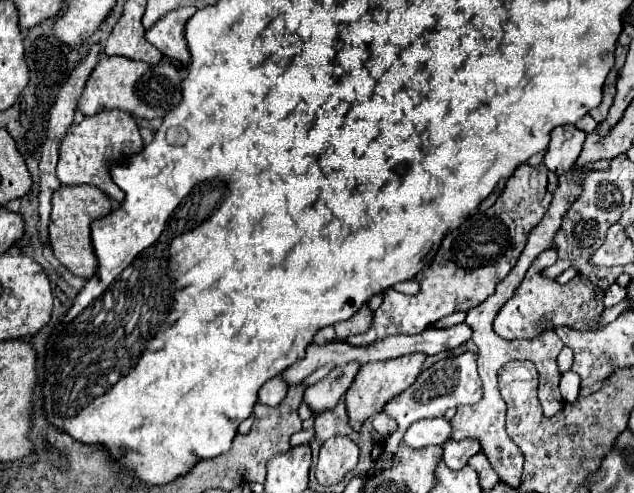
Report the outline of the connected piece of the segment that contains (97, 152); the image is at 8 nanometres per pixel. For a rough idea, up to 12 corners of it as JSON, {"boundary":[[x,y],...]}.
{"boundary":[[119,109],[71,125],[57,179],[121,203],[111,165],[139,153],[135,119]]}

